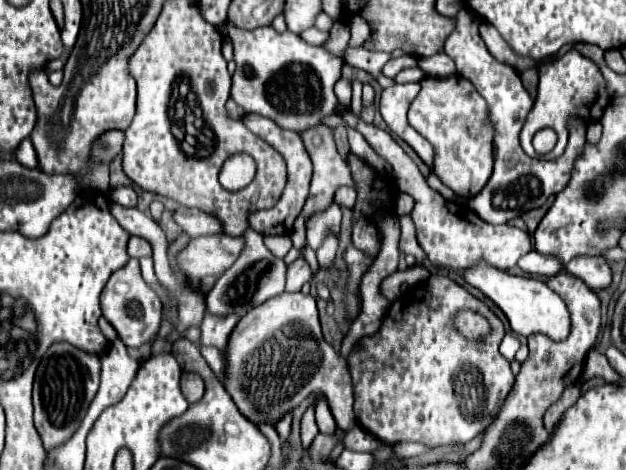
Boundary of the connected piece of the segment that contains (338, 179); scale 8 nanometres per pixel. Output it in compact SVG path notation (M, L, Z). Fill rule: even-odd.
M318 126L318 128L312 128L308 132L302 134L302 140L310 152L310 158L314 162L314 178L312 178L312 186L310 186L310 196L306 200L306 206L302 210L302 214L298 216L298 220L294 222L294 232L292 232L292 244L302 250L304 244L306 244L306 230L304 230L304 220L306 216L310 216L312 212L318 212L318 210L324 210L332 198L334 198L334 192L338 186L342 184L348 184L348 186L354 186L352 182L352 176L350 176L350 168L346 164L346 160L336 152L336 146L334 146L334 138L332 138L332 130L328 126Z

